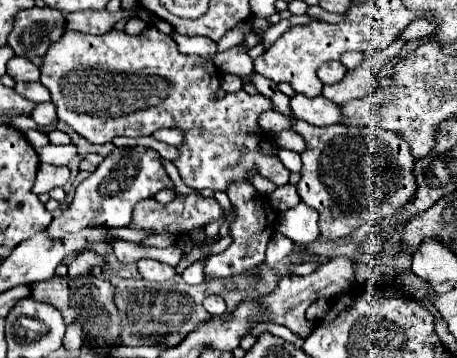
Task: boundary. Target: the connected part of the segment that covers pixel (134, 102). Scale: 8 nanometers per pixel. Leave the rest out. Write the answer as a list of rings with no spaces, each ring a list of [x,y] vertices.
[[[148,26],[140,36],[130,36],[122,30],[110,30],[104,36],[66,32],[48,48],[40,72],[40,82],[50,90],[58,118],[92,144],[106,144],[116,136],[150,136],[158,128],[180,128],[184,132],[184,144],[178,148],[180,158],[174,164],[186,186],[198,190],[210,188],[214,192],[226,190],[228,184],[244,180],[250,170],[258,170],[276,186],[288,184],[290,172],[284,164],[258,150],[264,136],[258,128],[258,116],[272,110],[272,102],[262,94],[252,96],[246,90],[216,100],[214,94],[220,88],[220,74],[214,63],[196,54],[178,52],[176,42],[154,26]]]

